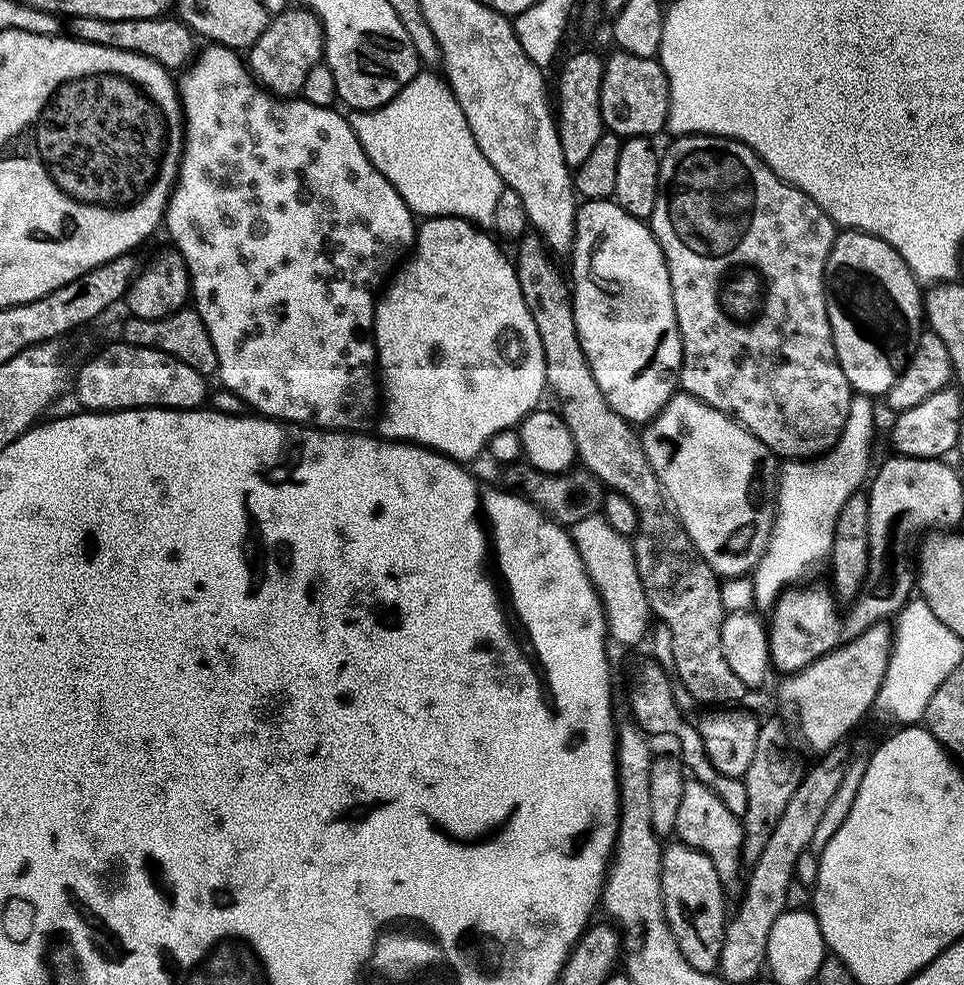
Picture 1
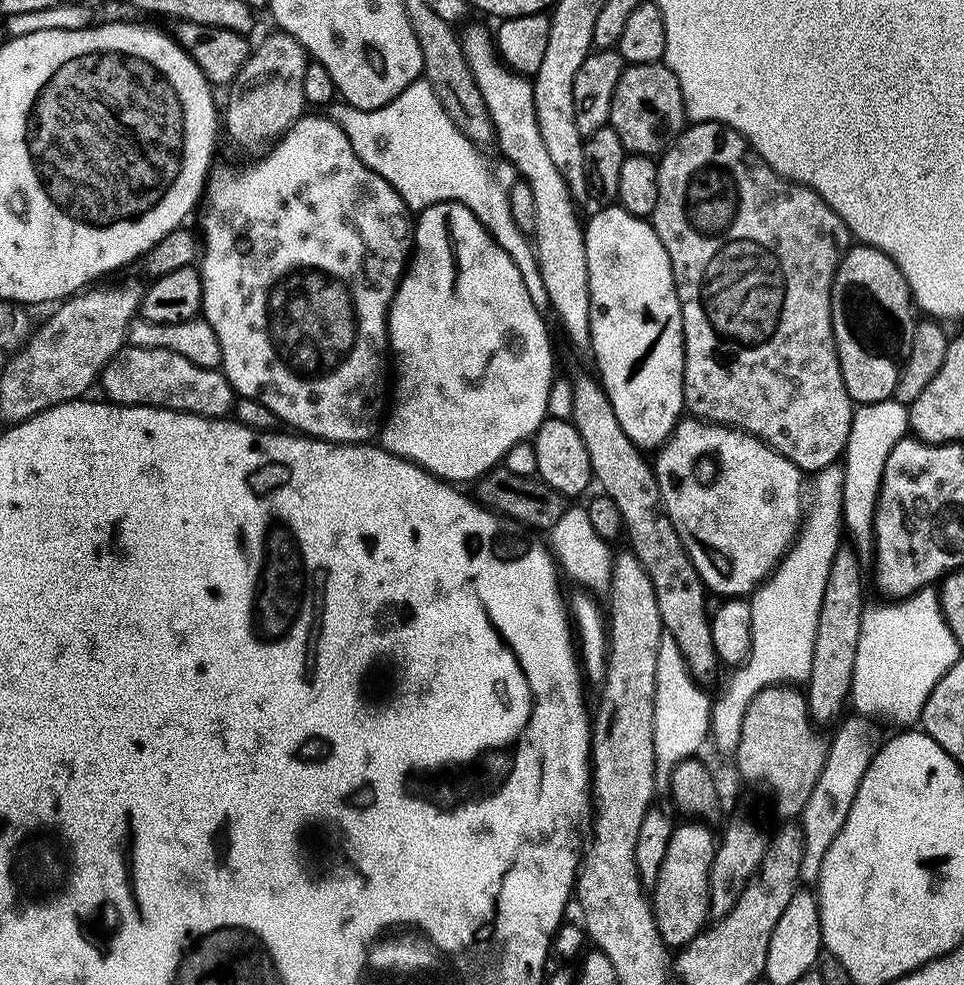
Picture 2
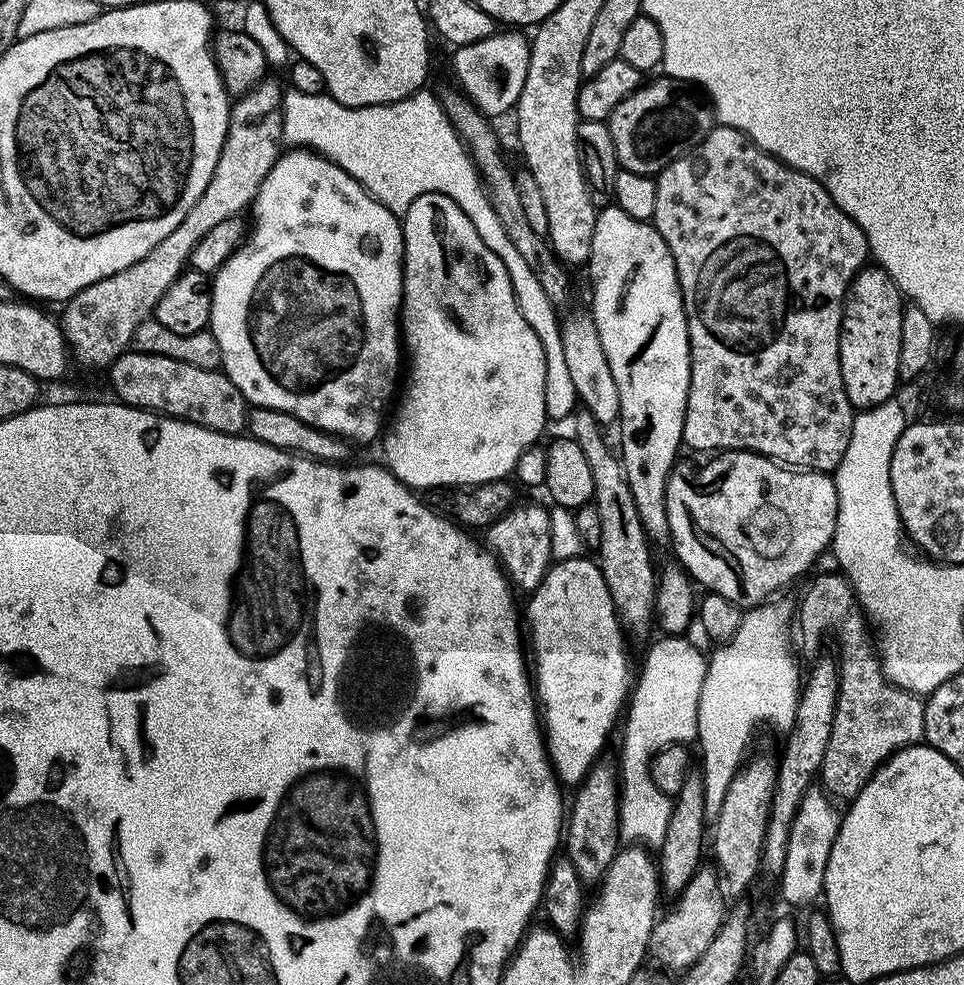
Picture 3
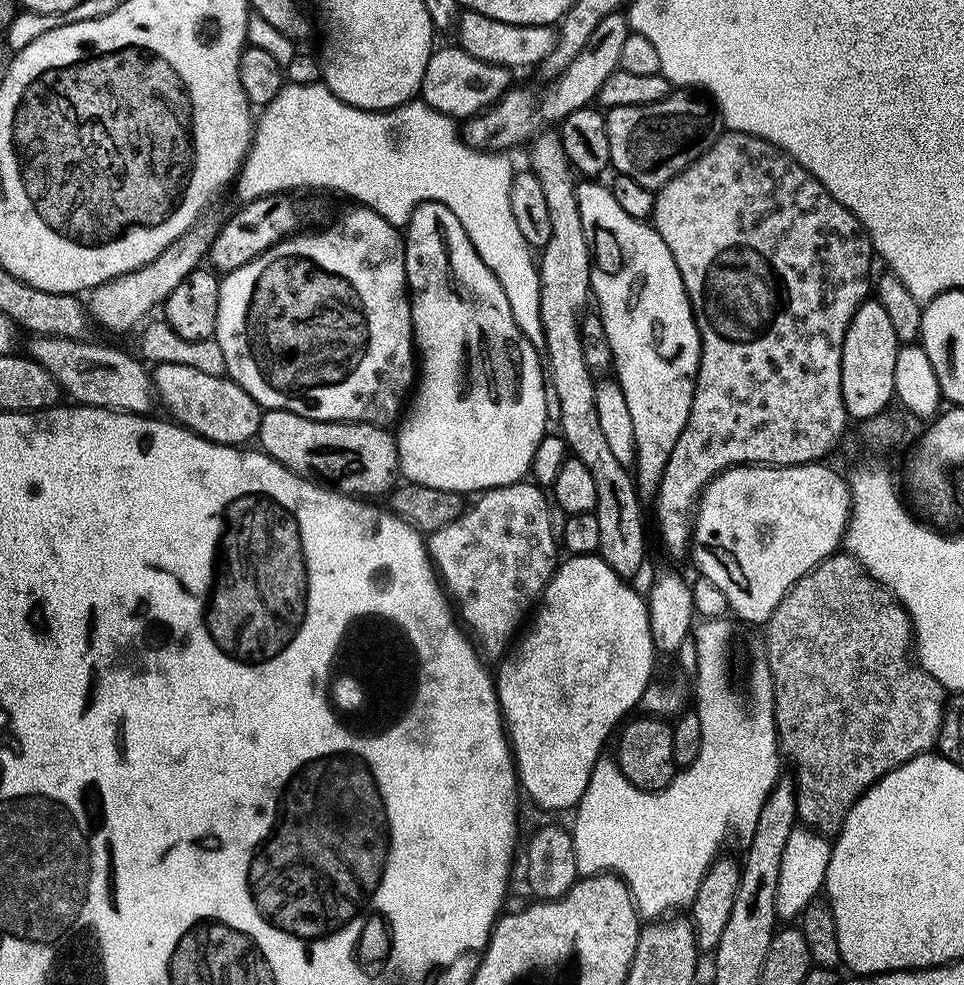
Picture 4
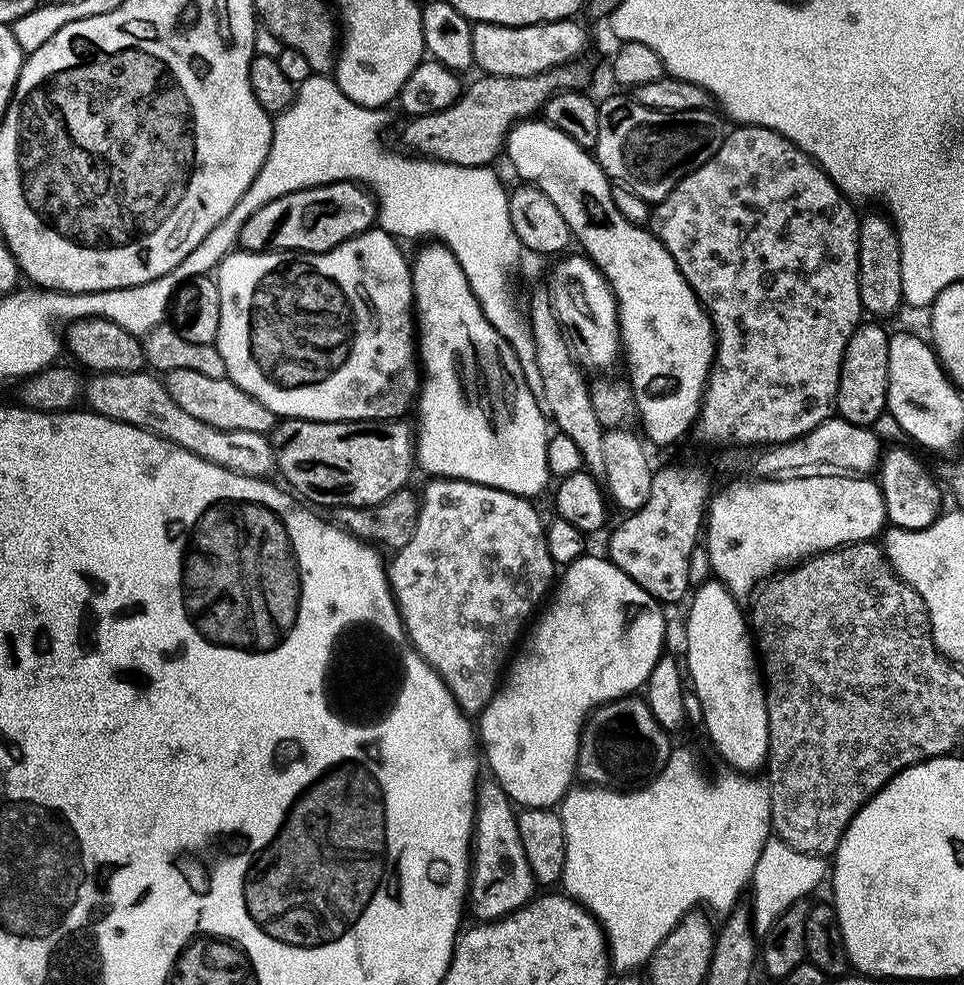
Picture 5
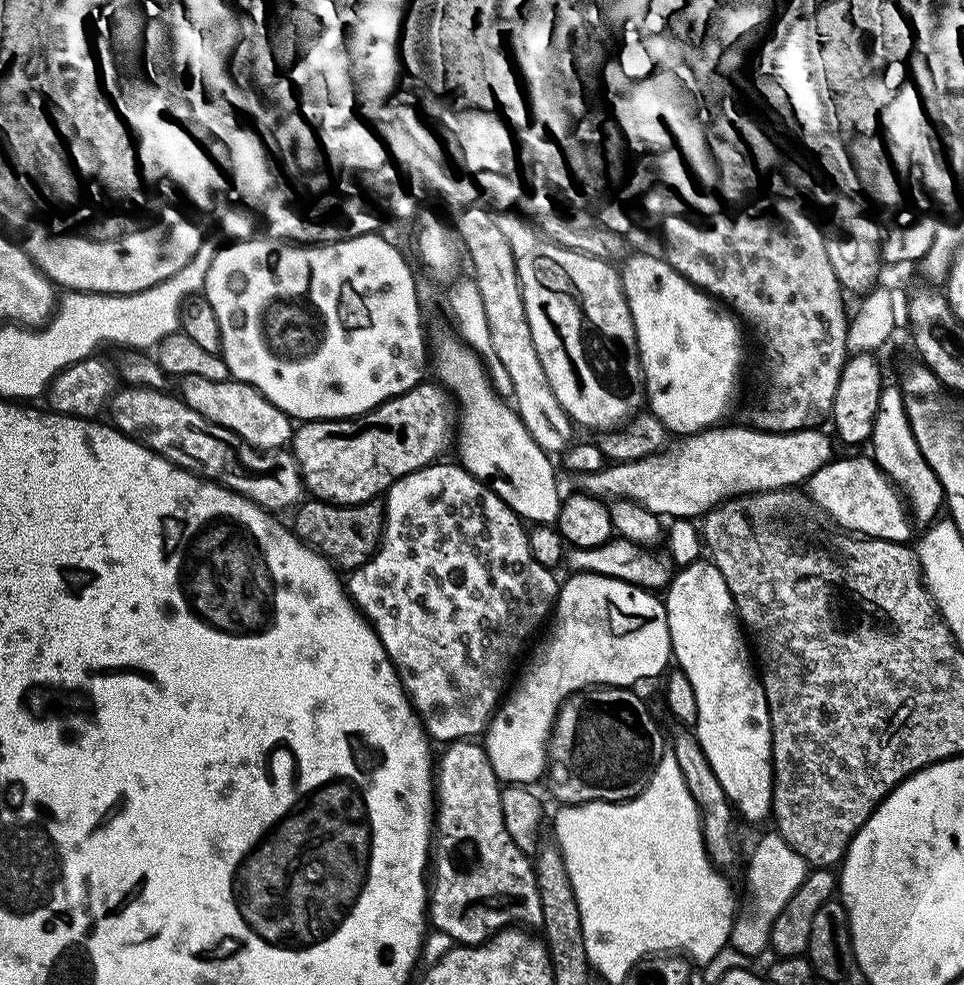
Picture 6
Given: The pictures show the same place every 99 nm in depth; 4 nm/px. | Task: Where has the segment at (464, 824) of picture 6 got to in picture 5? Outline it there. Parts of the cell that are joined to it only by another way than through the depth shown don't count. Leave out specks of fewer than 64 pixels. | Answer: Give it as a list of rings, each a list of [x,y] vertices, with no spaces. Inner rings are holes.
[[[495,779],[479,785],[476,793],[476,823],[474,825],[474,851],[470,856],[470,887],[466,904],[480,922],[491,922],[509,916],[533,899],[534,881],[530,862],[526,862],[526,850],[522,850],[522,838],[518,838],[517,813]]]

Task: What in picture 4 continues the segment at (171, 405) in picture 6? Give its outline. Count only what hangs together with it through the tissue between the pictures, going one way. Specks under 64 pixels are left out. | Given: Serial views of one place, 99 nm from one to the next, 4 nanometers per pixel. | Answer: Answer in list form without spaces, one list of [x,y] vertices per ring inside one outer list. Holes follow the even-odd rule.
[[[32,336],[29,341],[27,355],[50,370],[61,393],[72,399],[69,401],[86,408],[109,408],[115,412],[148,414],[153,411],[152,378],[149,369],[135,355],[132,357],[120,348],[106,348],[102,344],[84,344],[83,339]]]

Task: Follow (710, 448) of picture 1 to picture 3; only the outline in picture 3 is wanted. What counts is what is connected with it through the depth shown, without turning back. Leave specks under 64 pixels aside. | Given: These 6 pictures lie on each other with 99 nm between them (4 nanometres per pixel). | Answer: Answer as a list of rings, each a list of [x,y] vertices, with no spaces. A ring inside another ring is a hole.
[[[721,450],[711,458],[705,459],[701,468],[691,468],[684,462],[677,463],[673,468],[668,485],[666,486],[666,518],[670,522],[672,535],[671,547],[676,547],[675,559],[679,561],[685,572],[692,577],[697,585],[700,584],[709,593],[716,593],[734,603],[741,610],[756,607],[765,603],[779,588],[787,586],[791,580],[796,580],[820,555],[829,551],[834,534],[834,522],[838,518],[838,494],[836,493],[835,479],[827,472],[810,472],[787,467],[769,456],[759,456],[757,452],[729,452]]]

